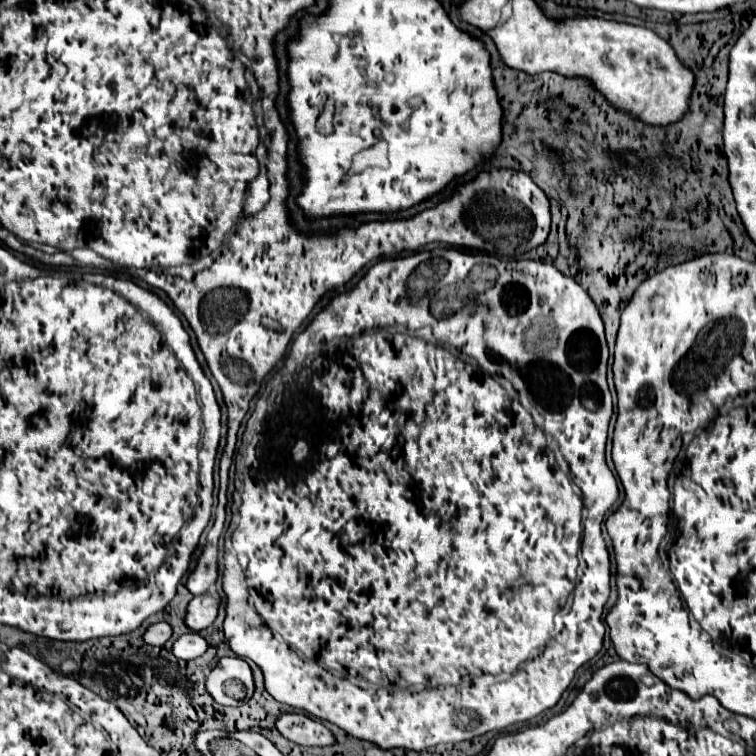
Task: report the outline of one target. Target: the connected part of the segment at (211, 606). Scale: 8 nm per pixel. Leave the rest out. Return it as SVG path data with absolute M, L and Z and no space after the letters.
M205 592L201 596L195 596L187 604L185 626L193 632L201 632L201 630L209 628L217 618L219 602L221 602L221 598L219 598L217 592Z

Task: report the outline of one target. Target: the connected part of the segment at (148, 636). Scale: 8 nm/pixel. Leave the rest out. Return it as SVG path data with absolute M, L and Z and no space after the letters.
M157 622L157 624L151 624L145 634L143 634L143 640L151 646L163 646L169 638L171 638L173 630L167 622Z

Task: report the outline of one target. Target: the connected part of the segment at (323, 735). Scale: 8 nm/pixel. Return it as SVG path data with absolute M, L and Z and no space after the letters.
M287 712L277 718L275 728L287 740L301 746L329 746L335 742L333 734L317 720L311 720L307 714Z

